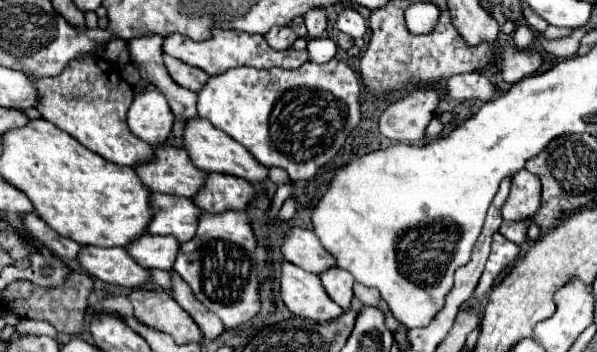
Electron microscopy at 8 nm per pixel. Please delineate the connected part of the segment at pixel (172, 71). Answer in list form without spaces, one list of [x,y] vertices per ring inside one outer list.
[[[164,56],[164,64],[168,68],[168,74],[176,80],[176,84],[180,84],[182,88],[186,90],[192,90],[192,92],[200,92],[202,86],[208,82],[208,74],[204,74],[200,68],[194,68],[194,66],[188,66],[184,62],[176,62],[176,58],[172,56]]]

